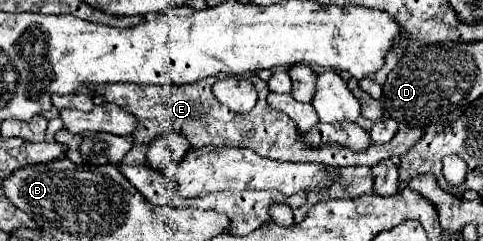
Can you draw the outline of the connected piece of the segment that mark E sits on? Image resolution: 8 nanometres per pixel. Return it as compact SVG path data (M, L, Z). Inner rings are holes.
M249 74L249 80L255 84L259 92L259 102L249 114L233 112L227 106L219 104L213 96L211 88L221 76L203 78L195 84L183 84L183 86L135 86L135 84L109 84L109 86L97 86L93 92L103 94L107 102L115 102L121 108L129 110L139 118L139 126L133 134L135 142L149 144L157 134L161 132L181 132L189 142L191 148L203 148L203 146L241 146L251 148L257 154L271 158L271 160L287 160L287 162L319 162L327 166L375 166L377 162L385 160L387 156L403 156L419 138L423 138L423 130L413 126L399 126L397 134L389 144L377 144L369 146L363 152L351 152L345 146L333 144L333 146L319 146L313 148L301 140L301 132L291 122L291 118L267 104L267 82L257 78L255 74Z

